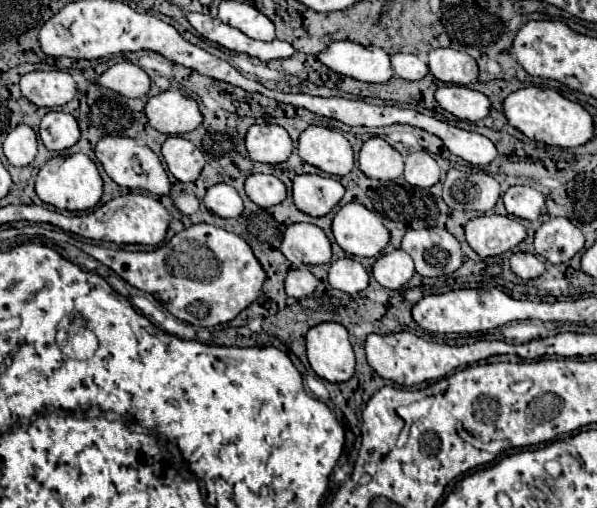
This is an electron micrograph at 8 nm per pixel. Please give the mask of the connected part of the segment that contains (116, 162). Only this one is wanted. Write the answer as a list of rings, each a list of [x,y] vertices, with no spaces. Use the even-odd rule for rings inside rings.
[[[103,137],[95,145],[95,155],[101,161],[105,173],[119,185],[119,187],[129,187],[129,189],[143,189],[151,191],[157,195],[167,195],[169,193],[169,179],[167,173],[159,161],[159,157],[147,147],[139,145],[131,137]]]

